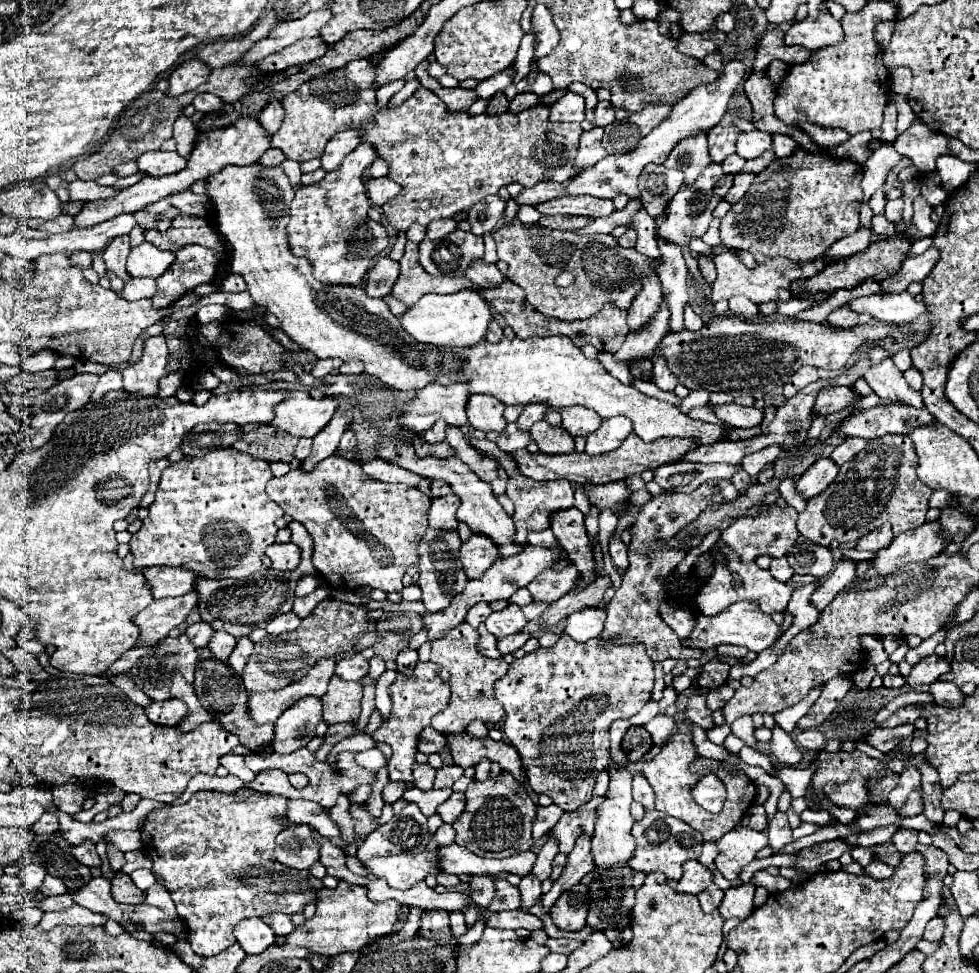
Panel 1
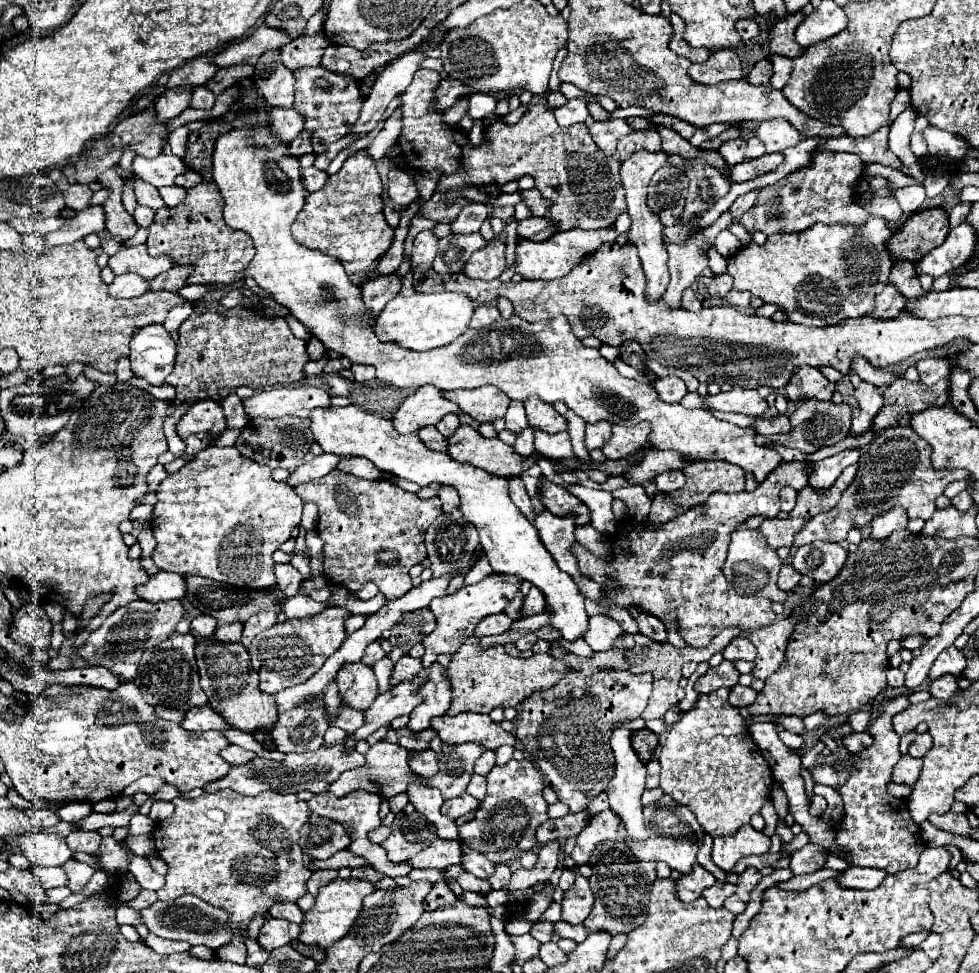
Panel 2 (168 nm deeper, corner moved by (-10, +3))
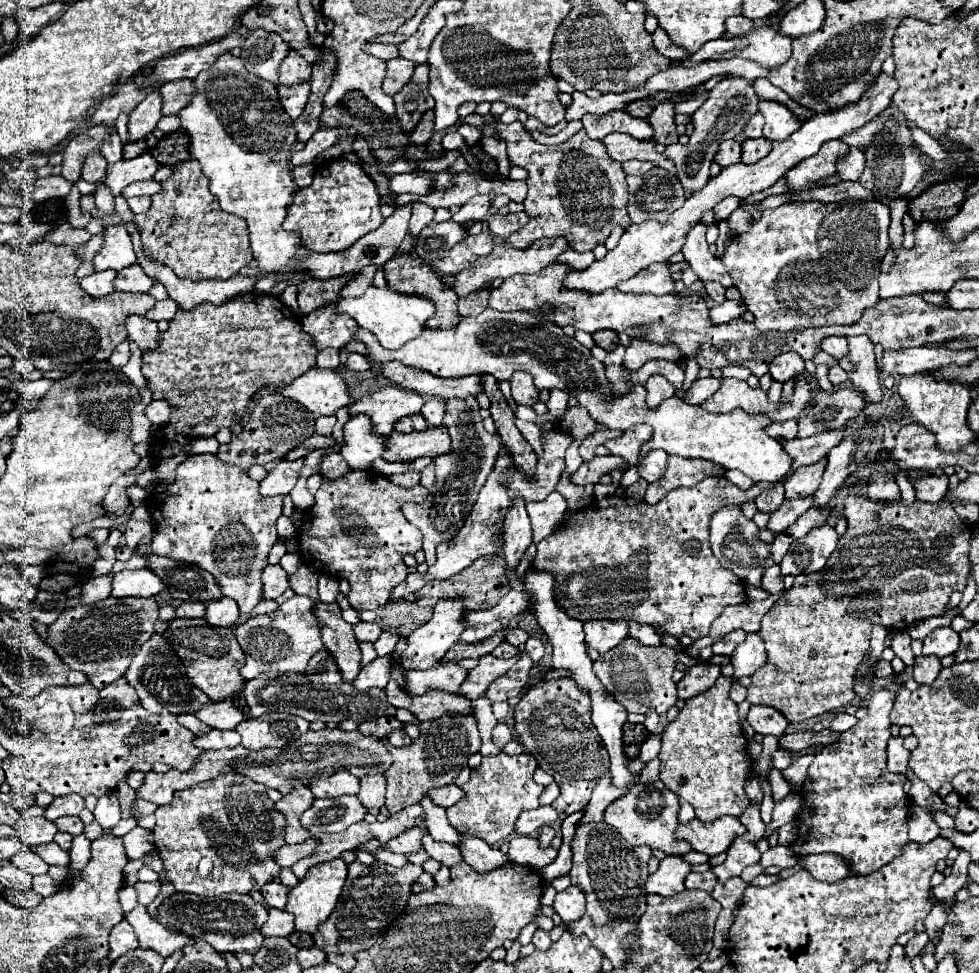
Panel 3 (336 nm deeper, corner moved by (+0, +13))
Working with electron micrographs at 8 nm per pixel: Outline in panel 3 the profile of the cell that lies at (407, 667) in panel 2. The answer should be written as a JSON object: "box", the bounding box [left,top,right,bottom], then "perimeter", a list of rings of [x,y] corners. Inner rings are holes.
{"box":[353,655,397,691],"perimeter":[[[385,655],[385,657],[377,657],[373,663],[365,665],[361,669],[361,673],[357,675],[357,679],[353,681],[353,685],[361,691],[371,689],[371,687],[379,687],[385,689],[389,677],[391,677],[391,669],[397,665],[393,655]]]}

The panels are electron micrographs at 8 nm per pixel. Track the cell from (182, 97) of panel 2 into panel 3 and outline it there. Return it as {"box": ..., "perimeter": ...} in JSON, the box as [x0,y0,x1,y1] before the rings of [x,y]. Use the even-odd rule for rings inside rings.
{"box":[129,91,163,141],"perimeter":[[[153,91],[131,111],[131,115],[129,115],[129,141],[143,139],[157,127],[157,121],[163,117],[161,107],[163,107],[161,93]]]}

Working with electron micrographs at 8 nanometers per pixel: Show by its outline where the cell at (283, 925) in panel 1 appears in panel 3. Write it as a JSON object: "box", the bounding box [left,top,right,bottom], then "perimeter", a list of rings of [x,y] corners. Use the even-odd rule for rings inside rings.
{"box":[261,881,289,909],"perimeter":[[[269,881],[269,883],[265,883],[265,887],[261,887],[261,893],[263,893],[265,903],[267,903],[269,907],[285,909],[289,889],[287,889],[281,881]]]}

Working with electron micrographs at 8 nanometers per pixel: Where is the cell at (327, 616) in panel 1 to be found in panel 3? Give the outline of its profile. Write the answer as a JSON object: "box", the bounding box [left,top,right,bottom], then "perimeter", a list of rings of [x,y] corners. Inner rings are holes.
{"box":[235,595,323,681],"perimeter":[[[295,595],[287,599],[283,605],[279,605],[273,613],[267,615],[255,615],[247,619],[245,623],[235,627],[237,641],[247,657],[241,675],[245,681],[255,679],[261,673],[291,673],[299,671],[303,673],[309,659],[323,649],[321,641],[321,625],[315,615],[315,601],[309,597]]]}

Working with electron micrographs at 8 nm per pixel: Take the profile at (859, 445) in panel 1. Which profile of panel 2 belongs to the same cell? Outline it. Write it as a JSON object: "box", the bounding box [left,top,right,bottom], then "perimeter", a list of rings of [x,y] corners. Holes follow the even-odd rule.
{"box":[809,449,861,491],"perimeter":[[[849,449],[843,453],[837,453],[833,457],[827,457],[819,463],[815,463],[813,473],[809,477],[809,487],[815,491],[823,491],[823,489],[831,489],[831,485],[837,481],[839,473],[847,467],[859,461],[861,451],[859,449]]]}

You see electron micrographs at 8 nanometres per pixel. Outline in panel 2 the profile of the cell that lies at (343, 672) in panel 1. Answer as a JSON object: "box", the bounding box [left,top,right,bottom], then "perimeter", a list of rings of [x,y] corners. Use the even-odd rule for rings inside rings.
{"box":[363,641,385,665],"perimeter":[[[373,641],[371,645],[367,645],[367,649],[365,649],[365,653],[363,653],[363,663],[365,665],[373,665],[375,661],[379,661],[379,659],[383,659],[385,657],[385,651],[383,651],[383,647],[379,645],[379,641]]]}

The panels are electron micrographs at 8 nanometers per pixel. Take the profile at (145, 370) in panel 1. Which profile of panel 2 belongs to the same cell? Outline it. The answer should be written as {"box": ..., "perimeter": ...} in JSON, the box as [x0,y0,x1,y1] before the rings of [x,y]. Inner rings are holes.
{"box":[131,325,175,385],"perimeter":[[[147,325],[131,339],[131,367],[151,385],[163,385],[175,365],[175,341],[163,325]]]}

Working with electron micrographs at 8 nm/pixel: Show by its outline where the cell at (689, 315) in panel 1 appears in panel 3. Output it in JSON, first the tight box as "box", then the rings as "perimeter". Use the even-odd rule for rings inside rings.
{"box":[617,263,675,295],"perimeter":[[[653,263],[641,269],[637,275],[627,279],[625,283],[617,285],[621,291],[629,293],[653,293],[653,295],[667,295],[675,291],[675,281],[669,263]]]}

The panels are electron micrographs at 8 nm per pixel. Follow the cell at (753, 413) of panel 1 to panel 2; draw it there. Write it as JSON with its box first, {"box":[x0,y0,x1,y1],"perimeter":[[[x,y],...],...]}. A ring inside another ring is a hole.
{"box":[755,415,791,437],"perimeter":[[[779,415],[779,417],[773,417],[773,419],[759,419],[755,425],[755,431],[759,435],[765,435],[765,437],[771,437],[771,435],[781,435],[781,433],[789,433],[791,431],[791,423],[789,423],[789,417],[785,415]]]}

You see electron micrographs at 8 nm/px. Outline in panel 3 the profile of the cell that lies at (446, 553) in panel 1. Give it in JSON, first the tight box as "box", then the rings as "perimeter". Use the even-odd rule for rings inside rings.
{"box":[403,399,501,565],"perimeter":[[[449,399],[443,425],[449,427],[453,451],[433,461],[437,471],[437,487],[429,493],[423,505],[403,507],[405,519],[423,533],[423,551],[427,565],[435,563],[437,545],[453,539],[453,535],[457,535],[457,531],[461,529],[461,523],[465,523],[465,515],[469,515],[469,511],[473,509],[473,503],[477,501],[477,495],[485,485],[489,471],[493,469],[497,451],[501,449],[501,437],[487,433],[483,427],[477,399]]]}

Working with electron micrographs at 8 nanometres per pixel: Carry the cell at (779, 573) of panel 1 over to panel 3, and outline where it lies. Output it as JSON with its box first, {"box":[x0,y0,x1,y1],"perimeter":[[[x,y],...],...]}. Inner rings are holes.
{"box":[761,563,785,593],"perimeter":[[[773,563],[771,567],[765,569],[761,587],[763,587],[765,591],[769,591],[769,593],[783,593],[783,591],[785,591],[785,587],[783,587],[783,575],[781,575],[781,571],[779,571],[779,565]]]}

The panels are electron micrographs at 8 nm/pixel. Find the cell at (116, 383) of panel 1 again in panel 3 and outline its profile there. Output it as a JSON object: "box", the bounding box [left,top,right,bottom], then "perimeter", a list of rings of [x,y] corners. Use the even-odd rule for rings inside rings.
{"box":[109,341,129,367],"perimeter":[[[123,341],[123,343],[119,343],[117,347],[115,347],[115,351],[113,351],[113,355],[109,357],[109,363],[113,365],[113,367],[123,367],[127,361],[129,361],[129,343],[127,341]]]}

